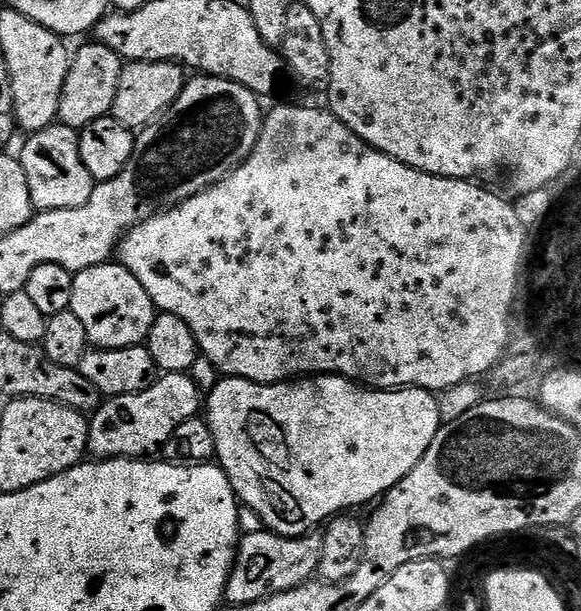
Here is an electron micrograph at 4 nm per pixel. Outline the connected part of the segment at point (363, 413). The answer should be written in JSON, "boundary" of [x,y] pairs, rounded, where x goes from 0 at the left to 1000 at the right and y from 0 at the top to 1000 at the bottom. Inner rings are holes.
{"boundary":[[[583,612],[523,615],[513,622],[472,628],[384,615],[372,624],[368,635],[355,646],[353,682],[367,707],[373,759],[384,768],[387,779],[394,779],[404,813],[423,833],[427,828],[454,854],[448,856],[465,872],[480,874],[487,881],[520,881],[525,874],[547,869],[565,851],[592,838],[609,836],[609,828],[625,828],[644,815],[657,817],[668,802],[675,802],[688,789],[699,786],[704,773],[726,753],[738,727],[745,727],[759,696],[756,655],[744,640],[713,635],[640,638],[616,625],[606,625],[601,619],[590,619]]]}

